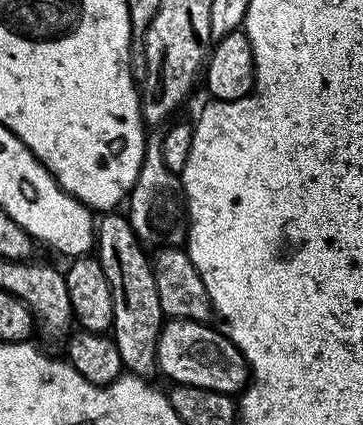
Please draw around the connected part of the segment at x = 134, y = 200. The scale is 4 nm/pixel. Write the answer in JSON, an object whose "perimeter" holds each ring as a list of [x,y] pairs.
{"perimeter":[[[149,137],[144,143],[144,159],[131,192],[126,199],[126,217],[134,232],[148,248],[162,246],[183,247],[188,240],[188,215],[181,175],[166,168],[162,160],[162,144],[159,137]]]}

